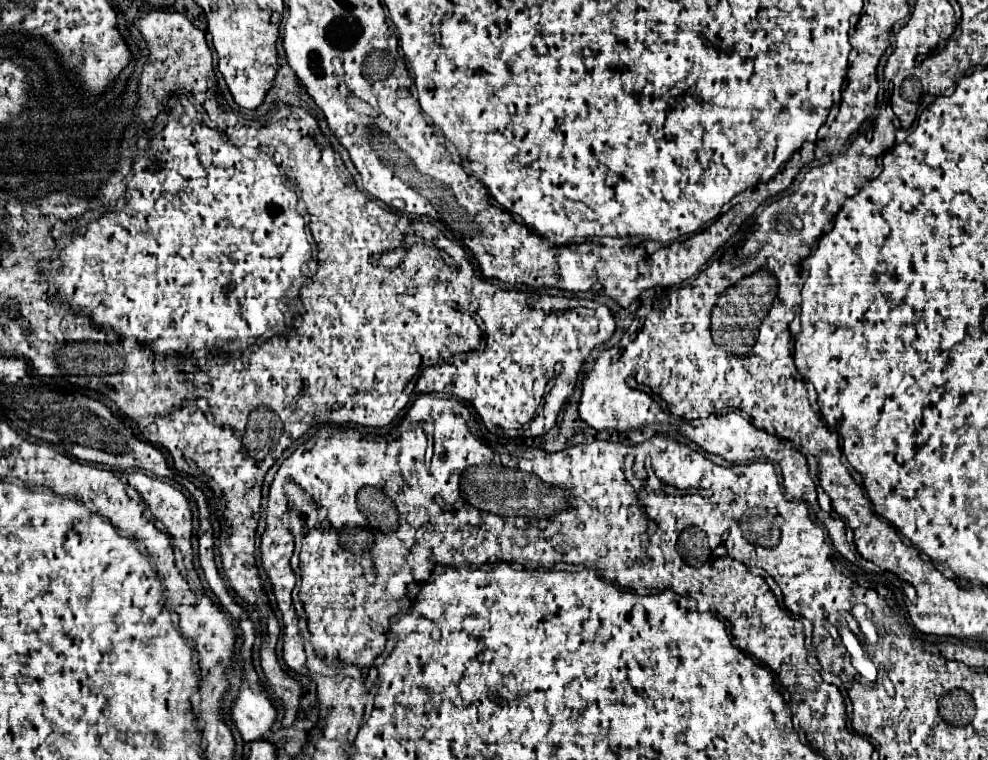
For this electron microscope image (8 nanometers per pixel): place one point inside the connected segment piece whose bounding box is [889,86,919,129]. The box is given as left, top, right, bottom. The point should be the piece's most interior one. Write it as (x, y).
(905, 111)

